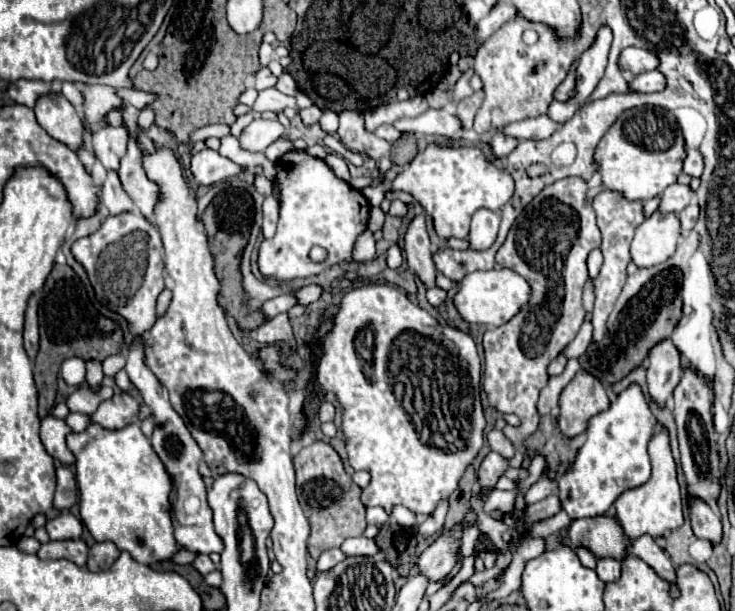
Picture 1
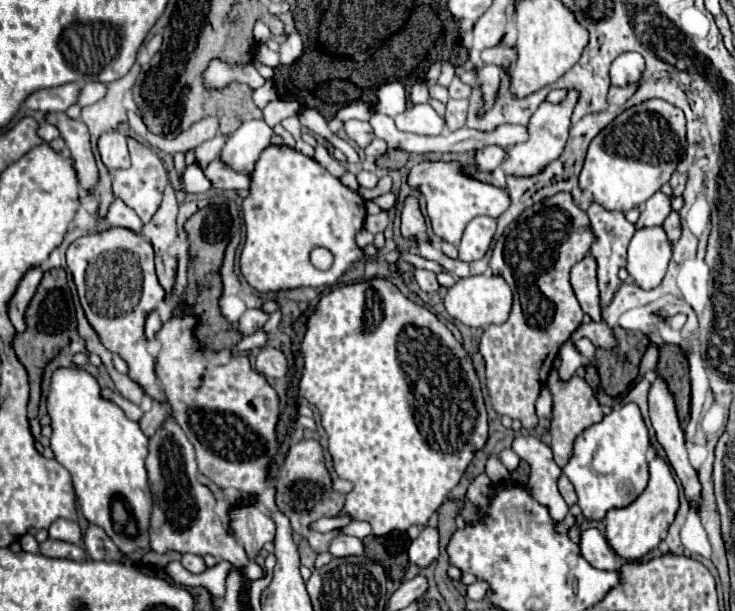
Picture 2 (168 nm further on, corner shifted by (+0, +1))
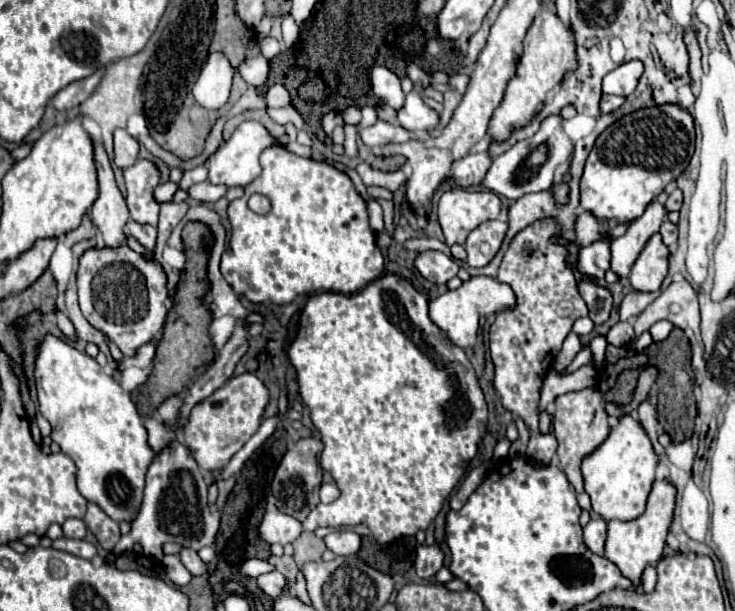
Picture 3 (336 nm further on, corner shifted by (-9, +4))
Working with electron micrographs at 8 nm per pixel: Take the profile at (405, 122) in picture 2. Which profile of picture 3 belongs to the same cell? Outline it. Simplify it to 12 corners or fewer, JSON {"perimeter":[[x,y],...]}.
{"perimeter":[[414,83],[398,111],[408,131],[432,131],[438,113],[424,105],[424,87]]}

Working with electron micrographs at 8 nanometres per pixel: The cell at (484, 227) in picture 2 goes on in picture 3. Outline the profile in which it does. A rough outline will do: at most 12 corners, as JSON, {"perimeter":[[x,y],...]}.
{"perimeter":[[484,221],[468,235],[470,267],[484,267],[498,253],[508,223]]}

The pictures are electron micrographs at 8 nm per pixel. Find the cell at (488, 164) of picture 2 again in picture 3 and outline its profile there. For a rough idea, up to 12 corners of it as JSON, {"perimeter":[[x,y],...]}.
{"perimeter":[[468,153],[452,163],[458,187],[480,185],[490,155]]}

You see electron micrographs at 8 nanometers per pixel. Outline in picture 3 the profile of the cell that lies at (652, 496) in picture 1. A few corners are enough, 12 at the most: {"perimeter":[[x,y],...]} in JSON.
{"perimeter":[[656,481],[646,511],[610,521],[604,557],[632,589],[662,557],[674,485]]}

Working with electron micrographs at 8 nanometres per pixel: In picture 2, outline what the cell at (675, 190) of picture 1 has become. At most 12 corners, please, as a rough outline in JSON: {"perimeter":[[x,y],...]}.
{"perimeter":[[659,190],[641,206],[637,228],[661,226],[671,196]]}

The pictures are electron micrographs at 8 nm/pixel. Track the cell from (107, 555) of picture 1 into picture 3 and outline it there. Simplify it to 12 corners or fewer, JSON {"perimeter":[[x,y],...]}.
{"perimeter":[[88,503],[84,523],[106,551],[120,537],[118,523],[96,503]]}

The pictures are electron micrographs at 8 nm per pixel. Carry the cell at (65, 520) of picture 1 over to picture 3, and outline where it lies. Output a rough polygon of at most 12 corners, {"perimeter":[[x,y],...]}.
{"perimeter":[[66,519],[62,529],[70,539],[84,539],[82,519]]}

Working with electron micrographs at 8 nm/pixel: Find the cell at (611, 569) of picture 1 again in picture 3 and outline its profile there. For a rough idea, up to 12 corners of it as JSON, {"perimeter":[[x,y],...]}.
{"perimeter":[[590,519],[584,543],[596,555],[604,555],[606,521]]}

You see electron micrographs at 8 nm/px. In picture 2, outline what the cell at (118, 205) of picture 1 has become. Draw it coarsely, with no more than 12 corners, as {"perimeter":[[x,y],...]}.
{"perimeter":[[115,196],[107,220],[113,226],[141,230],[141,218]]}

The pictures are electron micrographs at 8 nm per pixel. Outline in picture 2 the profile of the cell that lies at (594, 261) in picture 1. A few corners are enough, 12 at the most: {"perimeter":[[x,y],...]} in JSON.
{"perimeter":[[587,254],[571,268],[581,308],[601,322],[597,260]]}

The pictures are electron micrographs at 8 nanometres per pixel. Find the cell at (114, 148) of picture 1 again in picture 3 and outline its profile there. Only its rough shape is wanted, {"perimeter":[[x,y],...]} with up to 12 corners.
{"perimeter":[[114,131],[114,163],[120,169],[138,159],[138,141]]}

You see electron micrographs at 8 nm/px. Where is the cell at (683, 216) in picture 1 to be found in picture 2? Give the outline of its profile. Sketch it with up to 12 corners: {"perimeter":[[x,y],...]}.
{"perimeter":[[671,212],[663,222],[669,240],[681,238],[681,216]]}

